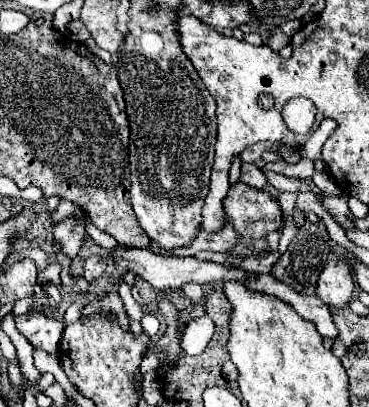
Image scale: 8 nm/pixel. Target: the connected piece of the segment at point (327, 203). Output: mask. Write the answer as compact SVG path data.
M325 195L325 199L321 197L319 199L321 201L321 205L329 211L329 215L339 223L339 225L347 225L347 227L353 227L353 223L347 219L347 215L349 215L349 207L347 207L347 197L345 195L339 195L339 197L327 197Z

